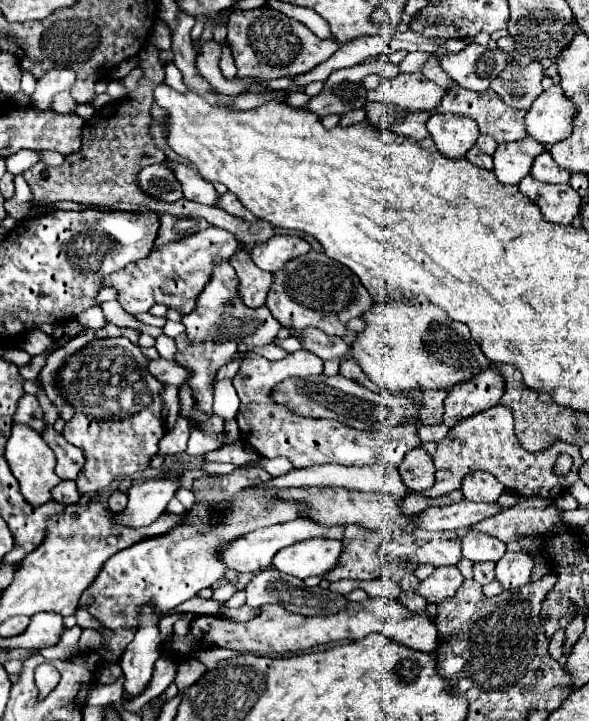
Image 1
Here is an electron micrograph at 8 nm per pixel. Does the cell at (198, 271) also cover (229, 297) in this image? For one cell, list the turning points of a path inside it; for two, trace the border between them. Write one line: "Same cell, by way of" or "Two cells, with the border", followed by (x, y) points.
Two cells, with the border (184, 315), (190, 314), (195, 309), (197, 298), (205, 289), (205, 286), (212, 280), (215, 268), (218, 265), (230, 263)

